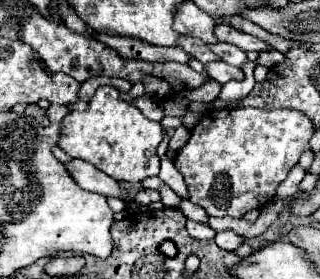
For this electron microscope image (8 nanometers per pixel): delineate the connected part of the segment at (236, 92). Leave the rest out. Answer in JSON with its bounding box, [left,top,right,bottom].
[211,60,255,108]

